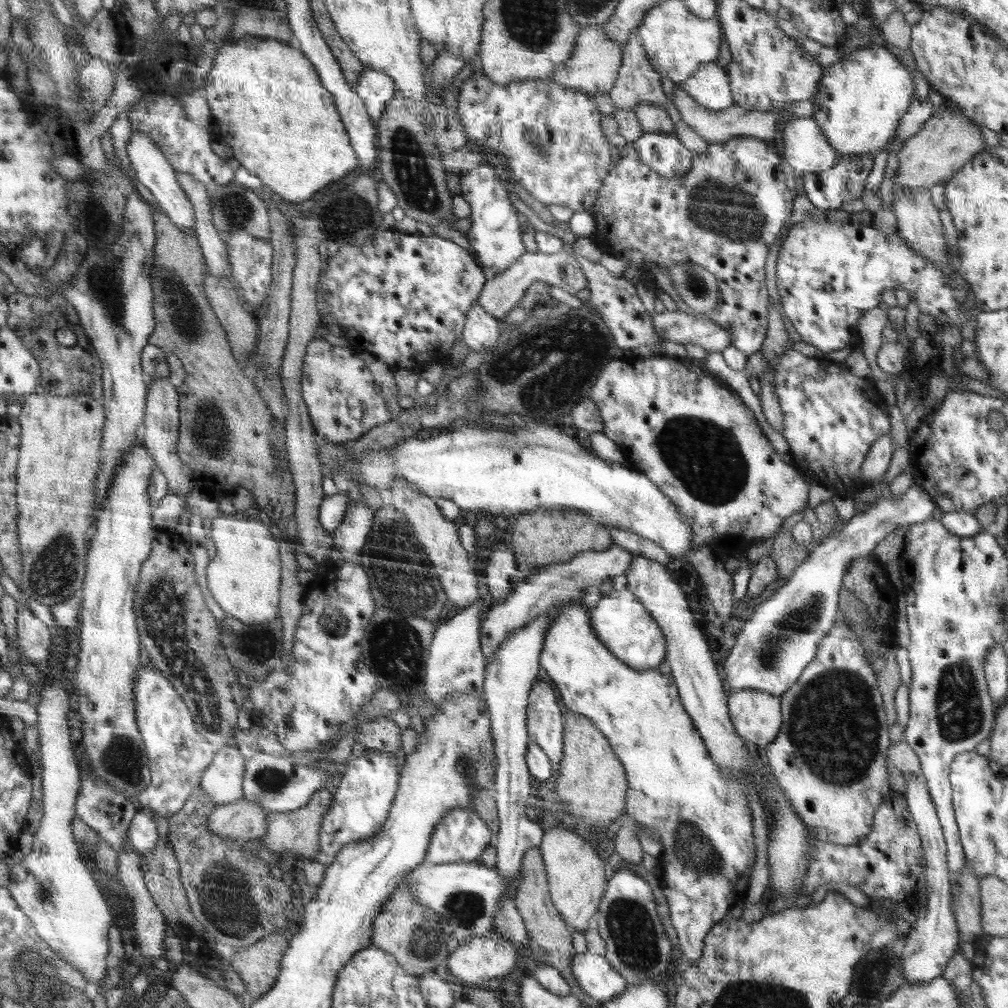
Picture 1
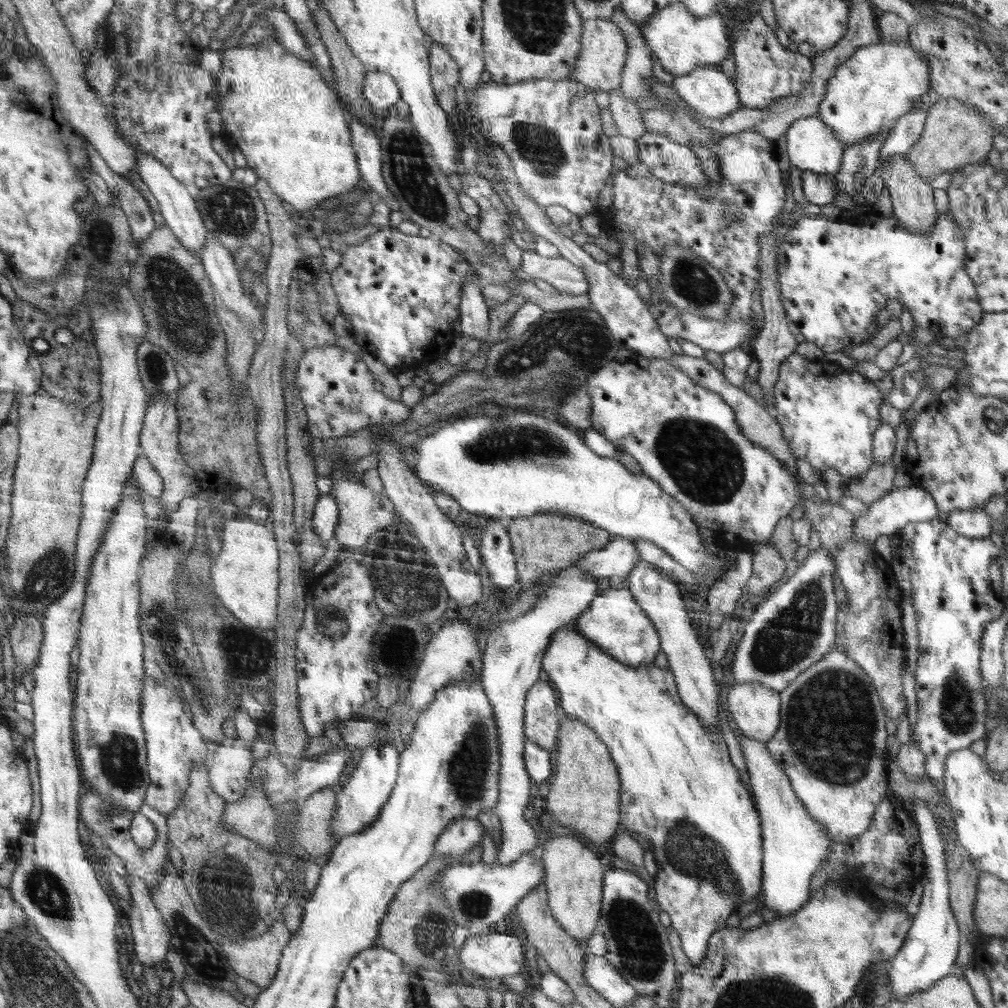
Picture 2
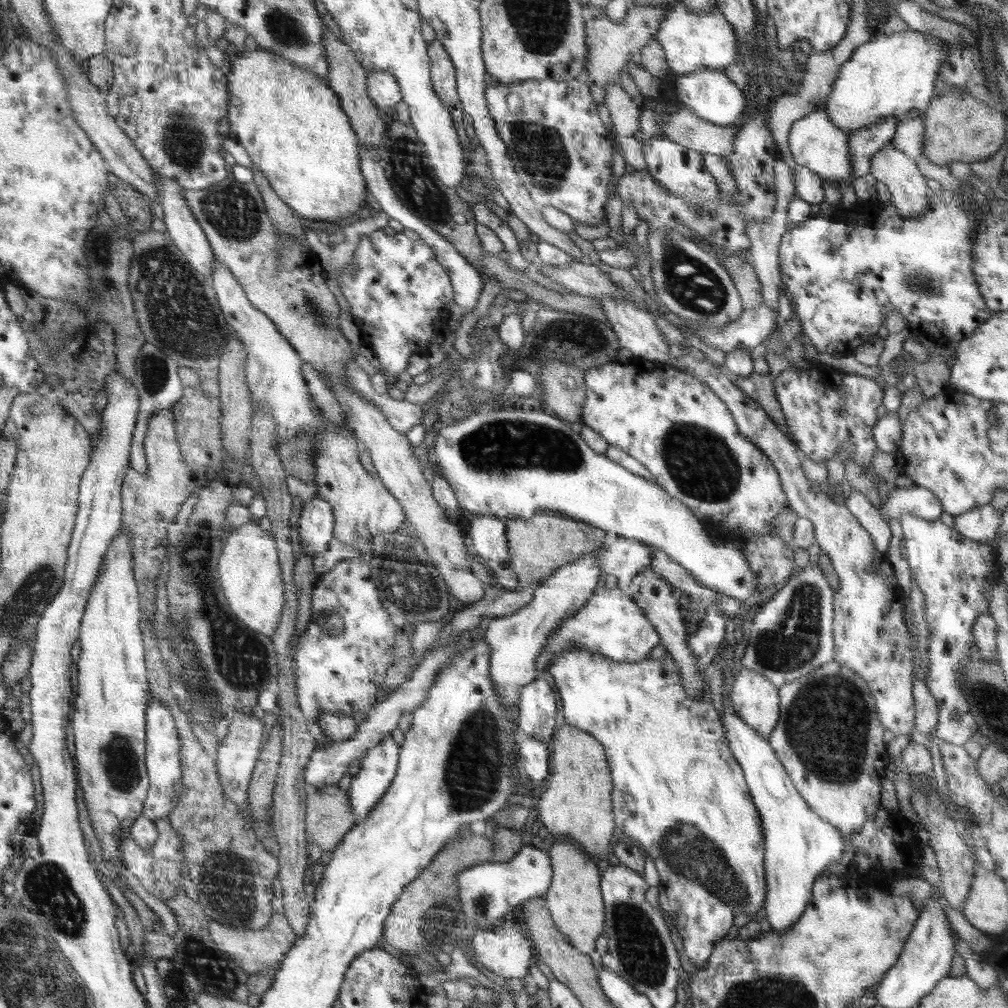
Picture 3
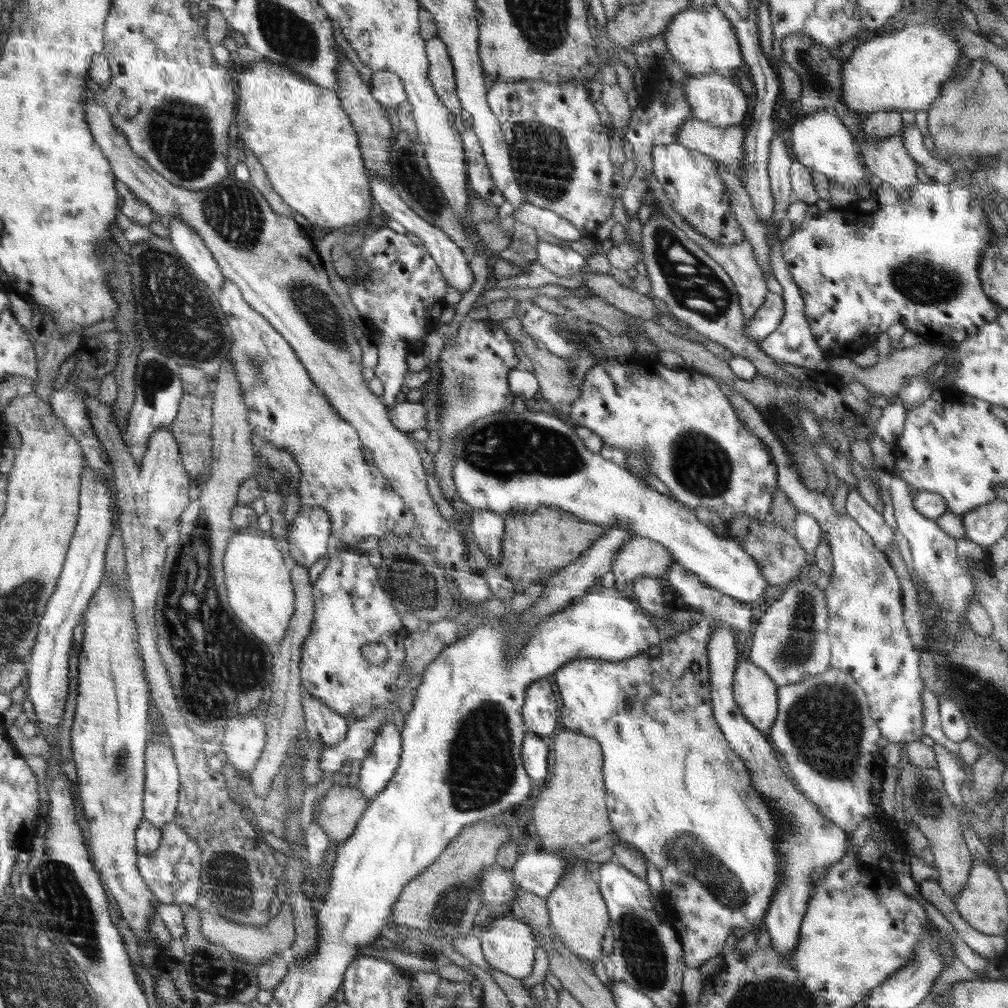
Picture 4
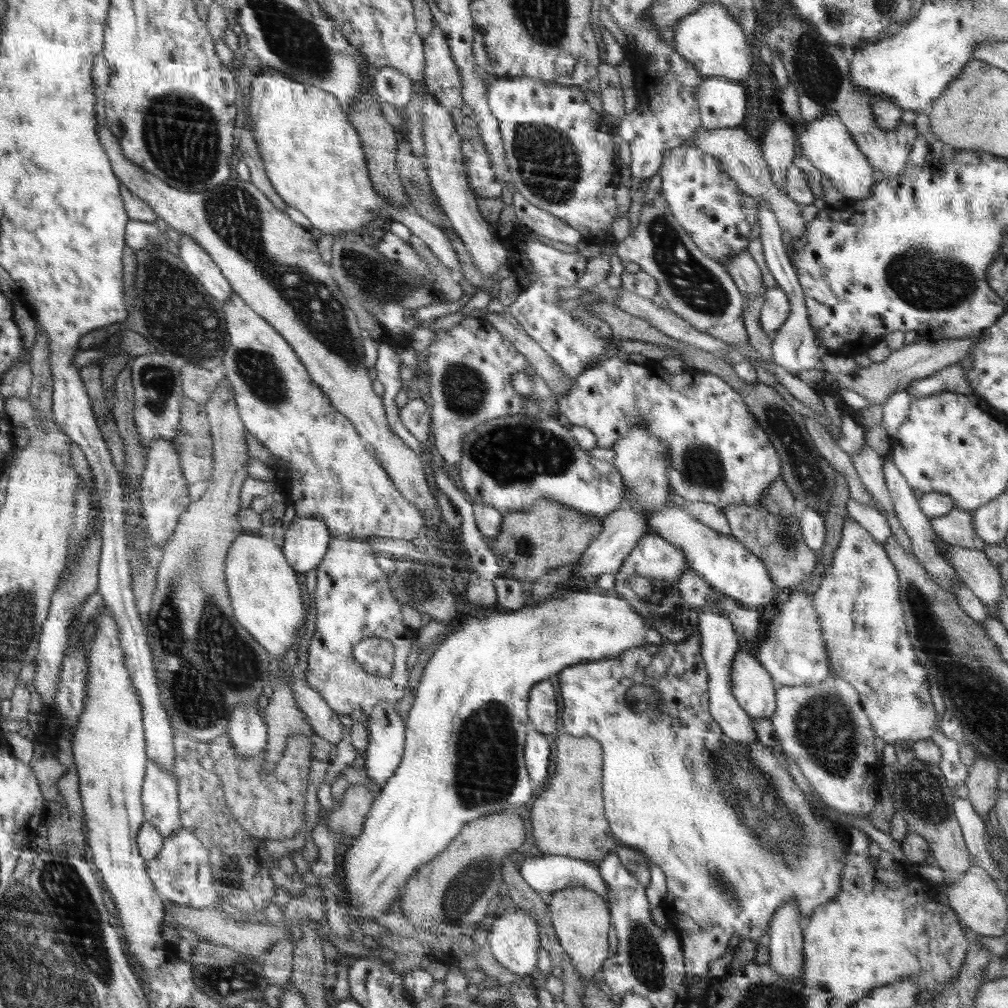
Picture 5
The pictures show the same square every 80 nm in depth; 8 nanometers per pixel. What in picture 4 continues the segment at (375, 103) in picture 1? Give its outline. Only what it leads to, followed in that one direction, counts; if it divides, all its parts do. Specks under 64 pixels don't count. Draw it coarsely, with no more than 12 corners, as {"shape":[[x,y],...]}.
{"shape":[[373,71],[371,95],[384,106],[407,100],[400,78]]}

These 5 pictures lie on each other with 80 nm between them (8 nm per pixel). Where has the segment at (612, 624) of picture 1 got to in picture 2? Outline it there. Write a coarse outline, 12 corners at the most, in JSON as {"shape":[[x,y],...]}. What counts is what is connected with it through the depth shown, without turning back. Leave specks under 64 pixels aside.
{"shape":[[626,586],[573,622],[606,654],[649,667],[657,627]]}

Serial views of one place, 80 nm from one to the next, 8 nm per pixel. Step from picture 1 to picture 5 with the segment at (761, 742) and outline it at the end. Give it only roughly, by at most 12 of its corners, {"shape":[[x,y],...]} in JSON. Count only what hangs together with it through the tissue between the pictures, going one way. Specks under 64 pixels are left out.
{"shape":[[749,650],[733,660],[733,695],[749,717],[771,718],[773,676]]}

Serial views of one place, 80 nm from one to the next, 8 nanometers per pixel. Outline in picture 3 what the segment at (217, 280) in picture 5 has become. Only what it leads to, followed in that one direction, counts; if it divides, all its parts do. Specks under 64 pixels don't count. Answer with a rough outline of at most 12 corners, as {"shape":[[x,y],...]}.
{"shape":[[158,175],[167,233],[210,281],[213,247],[182,187]]}

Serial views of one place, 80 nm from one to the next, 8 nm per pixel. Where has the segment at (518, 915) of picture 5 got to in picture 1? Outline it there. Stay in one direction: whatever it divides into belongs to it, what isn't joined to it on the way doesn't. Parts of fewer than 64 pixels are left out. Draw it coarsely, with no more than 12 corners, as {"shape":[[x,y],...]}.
{"shape":[[471,937],[447,958],[464,985],[512,972],[506,937]]}

